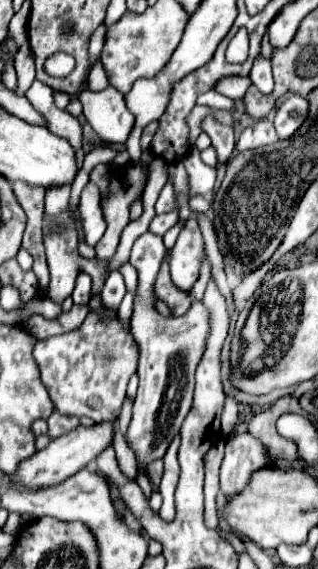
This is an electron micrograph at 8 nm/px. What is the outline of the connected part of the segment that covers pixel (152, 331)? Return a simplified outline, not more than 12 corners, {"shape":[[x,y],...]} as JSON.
{"shape":[[138,237],[132,335],[140,385],[126,441],[142,471],[192,407],[210,311],[194,331],[156,311],[166,247]]}

